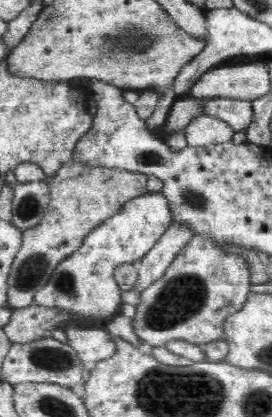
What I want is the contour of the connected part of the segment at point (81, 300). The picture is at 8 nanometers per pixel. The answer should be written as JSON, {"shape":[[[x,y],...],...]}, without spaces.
{"shape":[[[149,192],[127,201],[119,212],[85,236],[81,249],[77,249],[53,270],[47,283],[35,293],[33,303],[48,308],[61,308],[83,319],[105,319],[117,315],[122,301],[121,290],[114,279],[116,267],[141,260],[153,249],[153,245],[172,222],[169,201],[162,192]]]}

